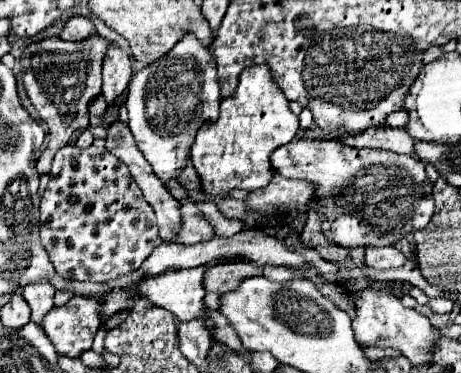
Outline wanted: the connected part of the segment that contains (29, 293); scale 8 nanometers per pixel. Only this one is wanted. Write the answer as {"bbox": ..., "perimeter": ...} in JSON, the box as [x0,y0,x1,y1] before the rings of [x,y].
{"bbox":[24,278,56,324],"perimeter":[[[46,278],[24,286],[24,298],[32,308],[32,322],[40,324],[42,318],[54,308],[54,292],[56,288]]]}

